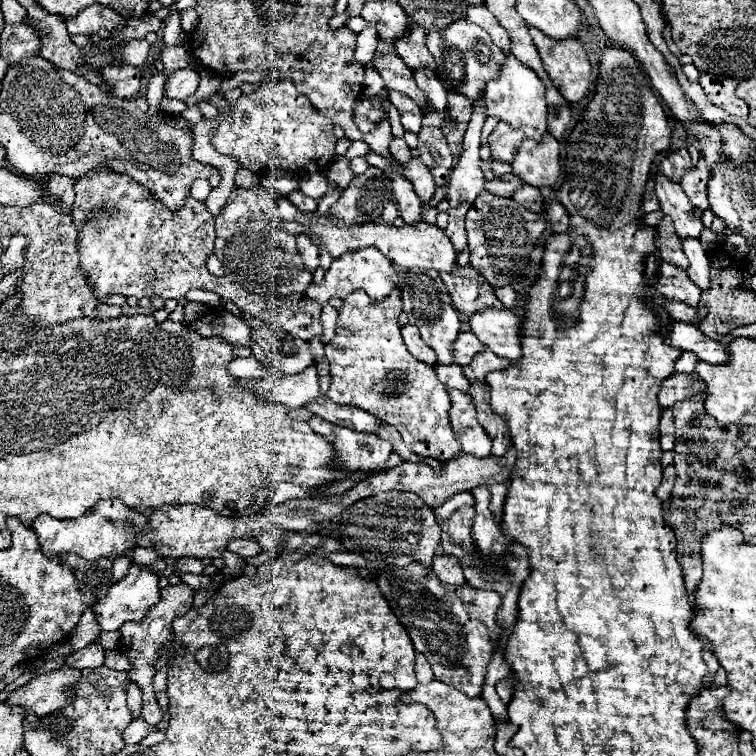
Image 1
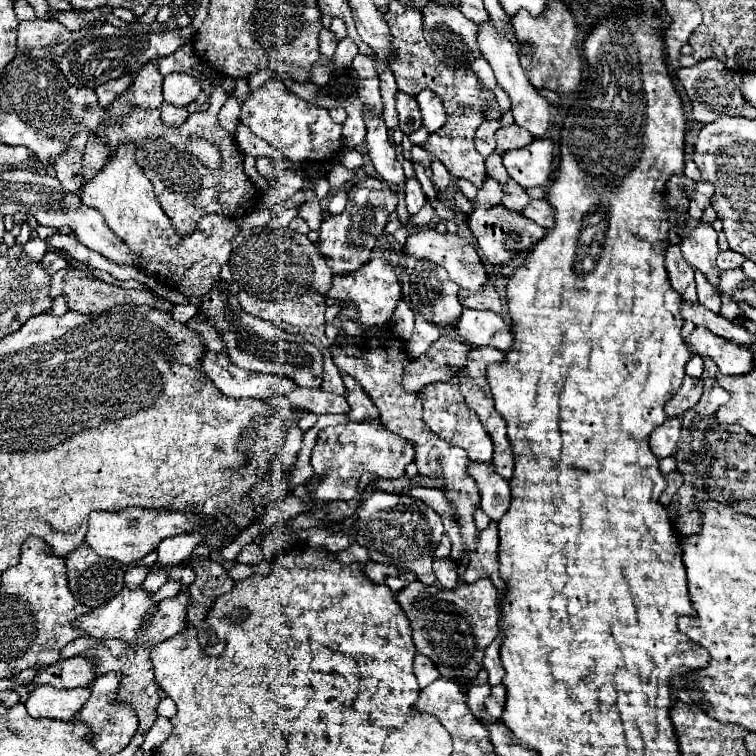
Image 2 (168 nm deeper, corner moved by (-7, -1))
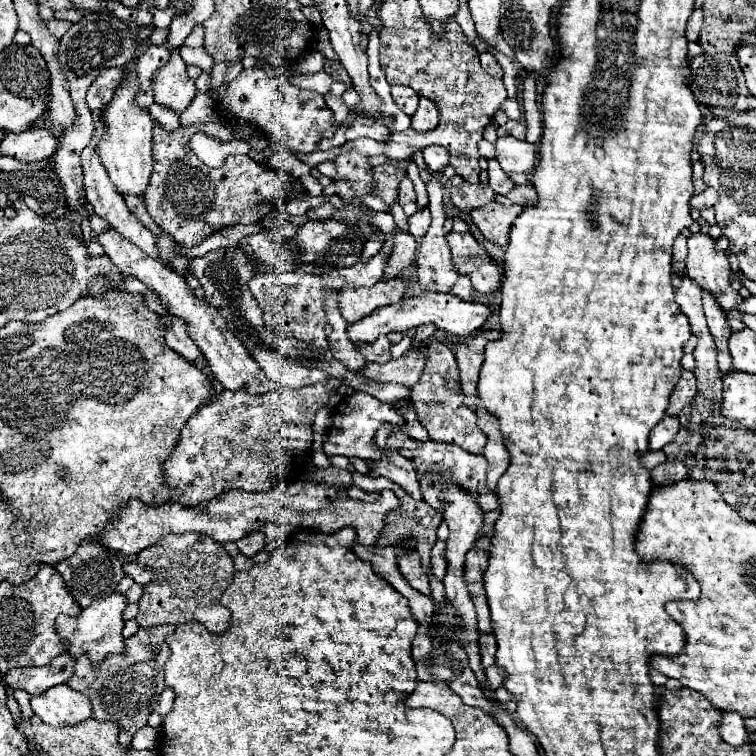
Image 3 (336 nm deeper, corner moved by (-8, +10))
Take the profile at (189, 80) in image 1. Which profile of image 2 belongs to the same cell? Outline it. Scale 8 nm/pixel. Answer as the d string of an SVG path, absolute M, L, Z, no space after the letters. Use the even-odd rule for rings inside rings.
M169 74L163 82L163 98L173 106L187 106L201 94L197 80L189 74Z

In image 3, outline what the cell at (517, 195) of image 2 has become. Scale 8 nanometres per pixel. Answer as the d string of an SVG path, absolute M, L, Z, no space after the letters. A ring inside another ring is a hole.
M488 159L488 175L490 175L490 187L494 189L494 193L498 195L506 195L514 183L510 181L510 177L500 169L500 163L496 159Z

